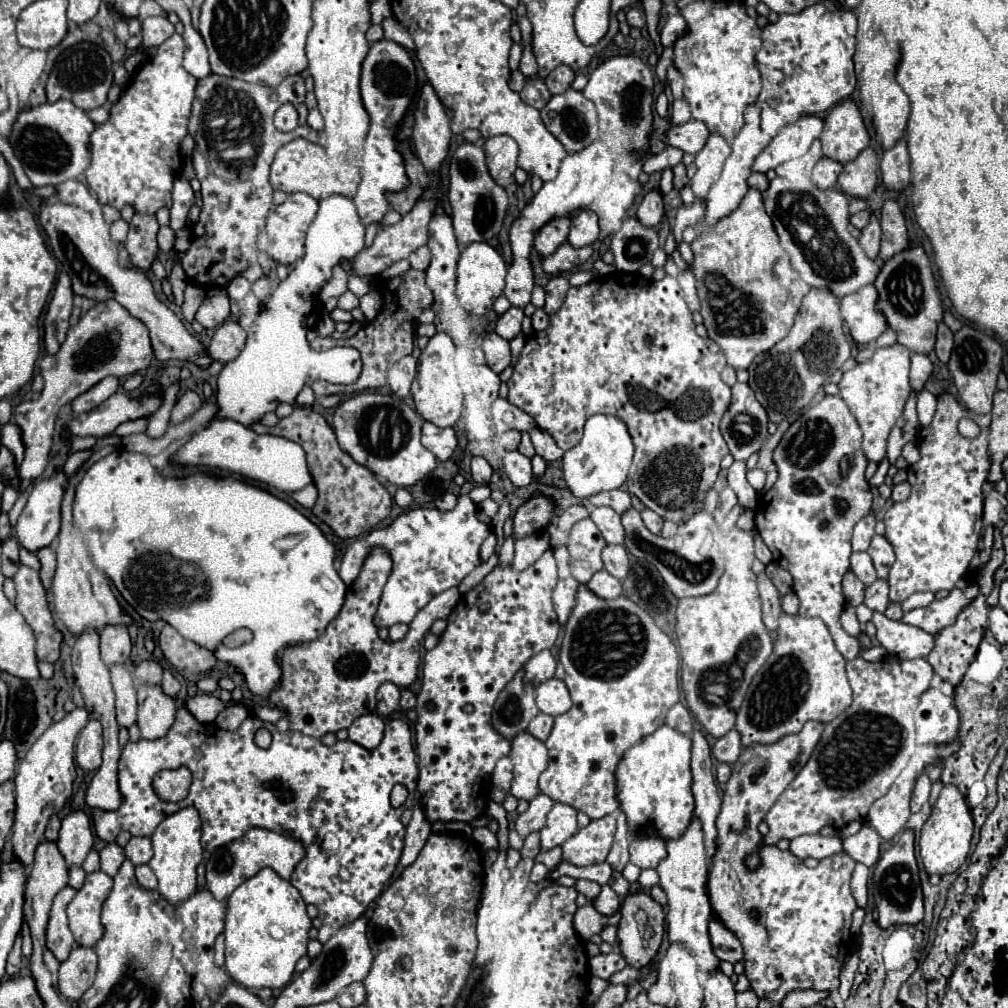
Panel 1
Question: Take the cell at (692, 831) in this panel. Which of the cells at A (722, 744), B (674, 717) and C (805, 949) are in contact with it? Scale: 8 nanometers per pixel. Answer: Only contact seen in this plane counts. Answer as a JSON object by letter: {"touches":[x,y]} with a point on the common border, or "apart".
{"A":"apart","B":"apart","C":{"touches":[707,890]}}

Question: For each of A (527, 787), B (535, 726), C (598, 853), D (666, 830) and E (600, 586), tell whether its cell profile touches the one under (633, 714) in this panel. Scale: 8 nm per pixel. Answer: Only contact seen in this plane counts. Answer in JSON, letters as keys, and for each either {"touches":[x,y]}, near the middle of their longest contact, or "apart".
{"A":{"touches":[545,768]},"B":{"touches":[551,729]},"C":{"touches":[603,816]},"D":{"touches":[621,760]},"E":{"touches":[599,596]}}

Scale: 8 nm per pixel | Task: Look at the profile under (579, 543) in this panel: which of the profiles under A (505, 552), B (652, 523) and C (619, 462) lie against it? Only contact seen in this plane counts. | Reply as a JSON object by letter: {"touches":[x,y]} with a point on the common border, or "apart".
{"A":"apart","B":"apart","C":"apart"}

